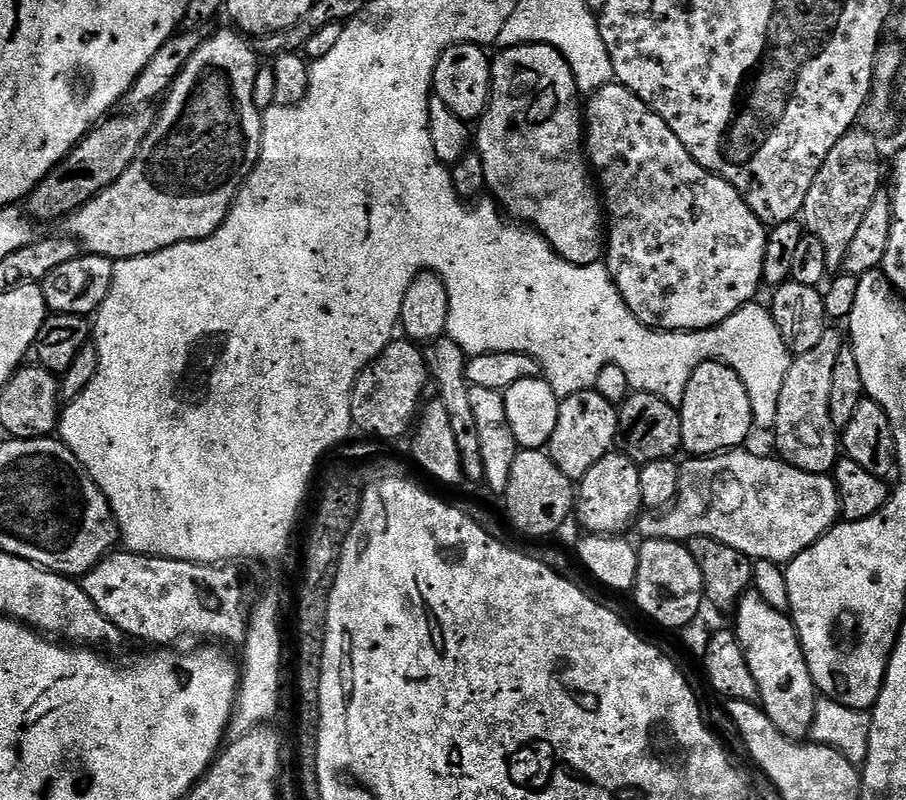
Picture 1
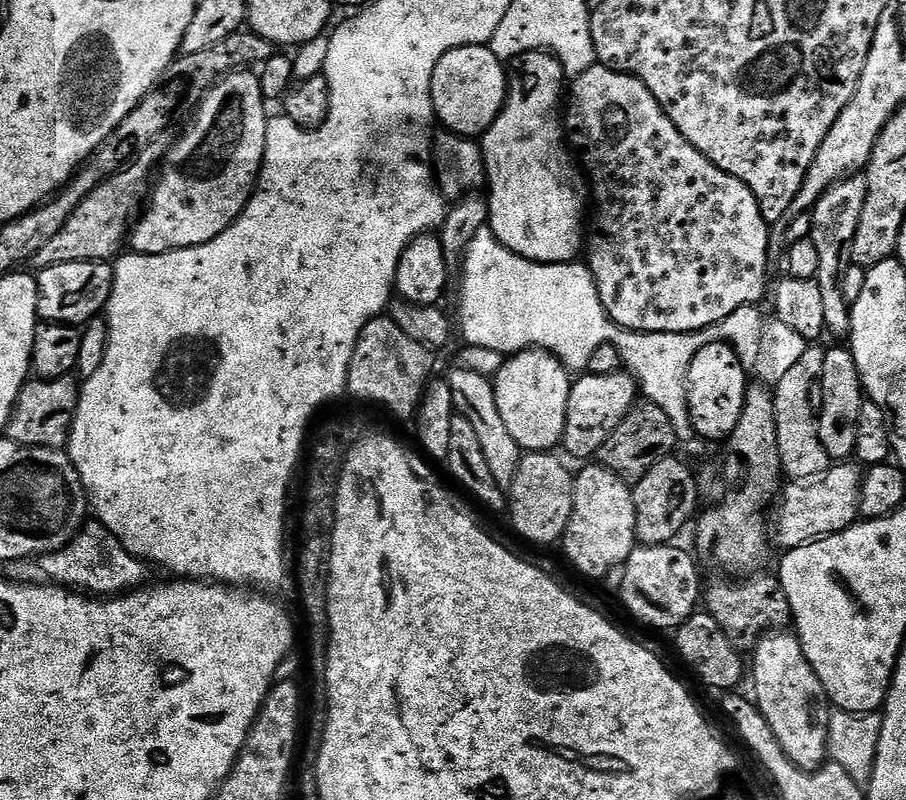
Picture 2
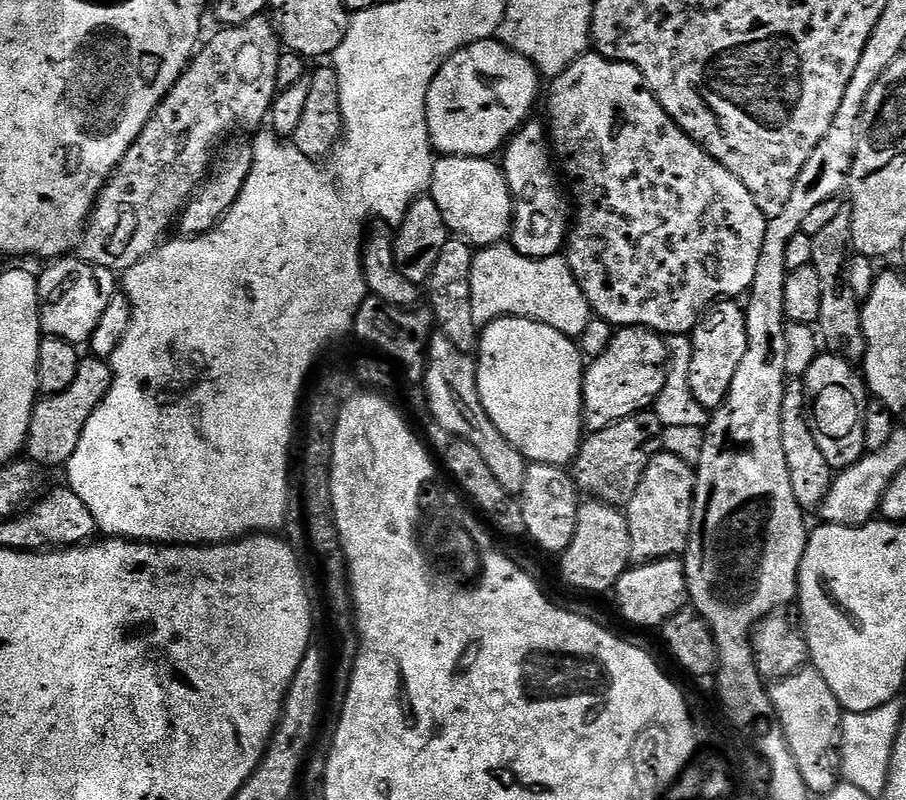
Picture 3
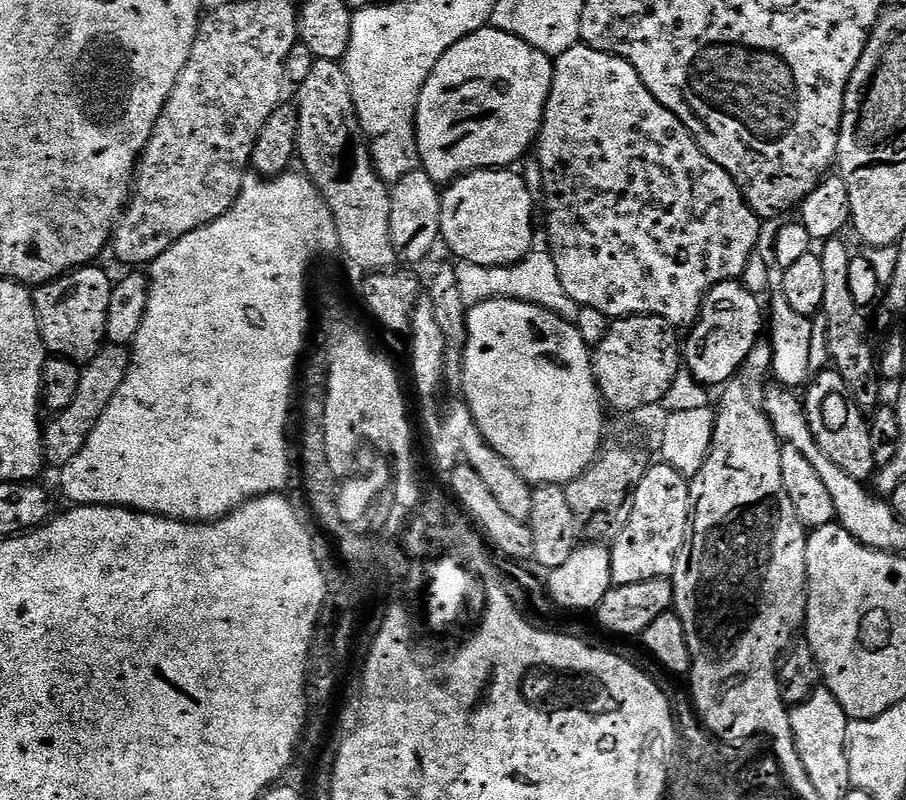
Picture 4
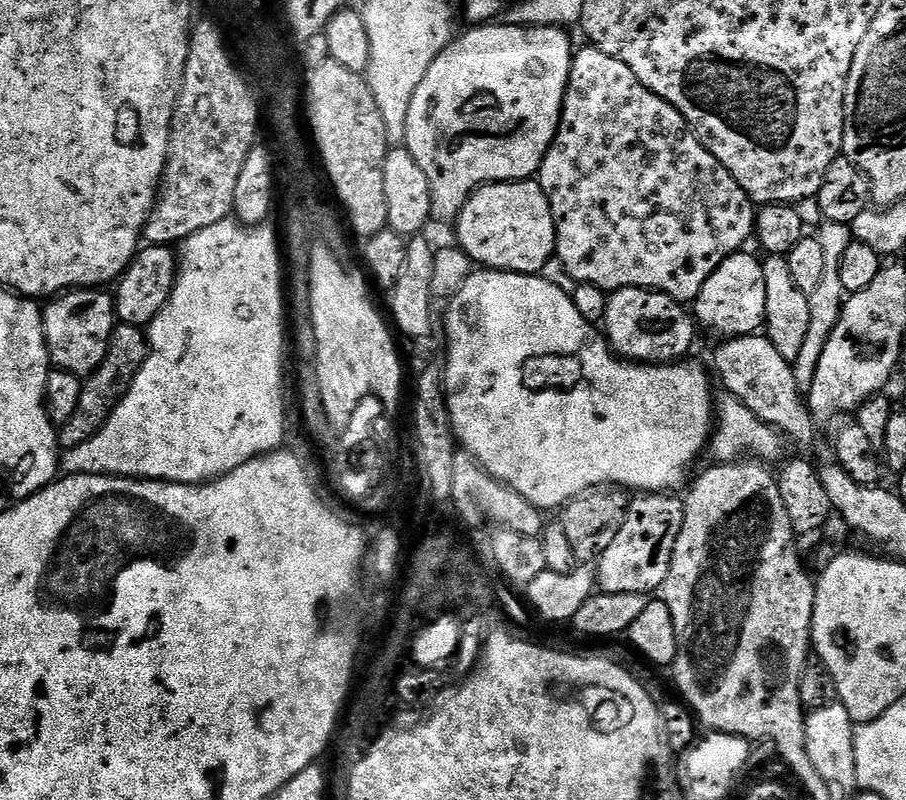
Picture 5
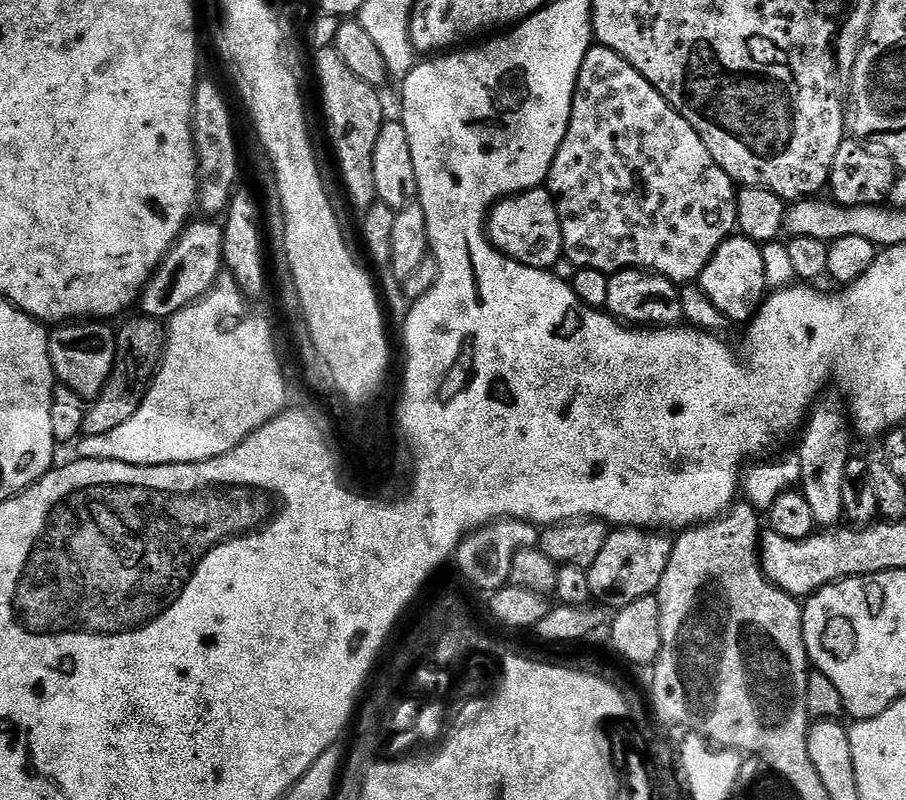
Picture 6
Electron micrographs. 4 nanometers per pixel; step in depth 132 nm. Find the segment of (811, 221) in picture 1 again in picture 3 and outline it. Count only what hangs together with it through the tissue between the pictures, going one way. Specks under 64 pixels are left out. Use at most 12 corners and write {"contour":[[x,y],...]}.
{"contour":[[852,213],[812,237],[822,281],[814,325],[829,353],[863,361],[861,301],[848,285]]}

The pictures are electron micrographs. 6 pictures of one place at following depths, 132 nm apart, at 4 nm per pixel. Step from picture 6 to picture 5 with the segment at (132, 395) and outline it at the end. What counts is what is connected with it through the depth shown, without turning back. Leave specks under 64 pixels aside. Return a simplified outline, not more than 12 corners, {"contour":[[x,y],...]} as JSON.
{"contour":[[117,323],[100,370],[83,381],[61,449],[111,417],[148,357],[147,335]]}

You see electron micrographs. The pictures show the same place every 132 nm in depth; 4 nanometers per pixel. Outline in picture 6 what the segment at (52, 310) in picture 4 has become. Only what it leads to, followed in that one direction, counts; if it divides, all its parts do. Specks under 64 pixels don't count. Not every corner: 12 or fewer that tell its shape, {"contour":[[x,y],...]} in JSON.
{"contour":[[89,318],[48,332],[57,381],[86,402],[114,370],[116,332]]}

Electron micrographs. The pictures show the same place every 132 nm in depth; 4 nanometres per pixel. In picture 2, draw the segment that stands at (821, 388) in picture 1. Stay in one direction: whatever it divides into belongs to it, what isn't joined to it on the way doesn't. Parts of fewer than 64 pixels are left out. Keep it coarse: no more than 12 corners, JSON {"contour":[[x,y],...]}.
{"contour":[[825,349],[771,393],[780,470],[811,482],[830,467],[814,403]]}

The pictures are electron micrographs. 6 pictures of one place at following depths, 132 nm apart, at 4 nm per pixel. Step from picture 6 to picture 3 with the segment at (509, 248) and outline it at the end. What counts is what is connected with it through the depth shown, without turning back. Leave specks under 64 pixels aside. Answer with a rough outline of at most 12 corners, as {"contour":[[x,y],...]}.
{"contour":[[440,156],[430,195],[473,249],[509,239],[512,195],[495,159]]}

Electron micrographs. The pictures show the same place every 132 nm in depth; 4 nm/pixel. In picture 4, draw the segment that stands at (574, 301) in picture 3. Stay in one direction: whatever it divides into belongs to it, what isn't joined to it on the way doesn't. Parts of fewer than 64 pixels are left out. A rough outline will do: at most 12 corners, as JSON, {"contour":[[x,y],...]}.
{"contour":[[547,251],[471,266],[476,298],[526,300],[566,320],[578,306]]}

